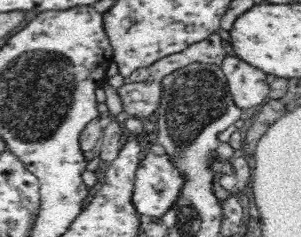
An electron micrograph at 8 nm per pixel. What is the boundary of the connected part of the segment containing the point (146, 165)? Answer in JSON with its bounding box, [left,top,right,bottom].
[132,154,184,217]

